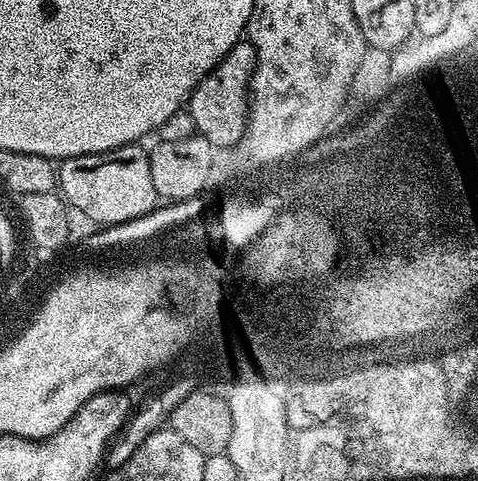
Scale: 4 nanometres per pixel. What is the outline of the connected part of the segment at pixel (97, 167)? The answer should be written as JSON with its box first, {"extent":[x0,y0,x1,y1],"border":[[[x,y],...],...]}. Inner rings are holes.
{"extent":[58,144,158,226],"border":[[[133,144],[131,146],[119,146],[116,150],[107,150],[101,154],[87,154],[86,156],[78,156],[77,158],[66,158],[59,163],[58,166],[58,190],[62,195],[65,203],[73,211],[76,210],[80,214],[85,214],[89,218],[89,223],[95,224],[100,223],[103,226],[114,226],[120,225],[123,222],[128,222],[134,220],[136,217],[142,217],[143,214],[148,214],[158,206],[158,199],[156,193],[154,192],[154,180],[150,180],[150,160],[148,159],[149,151],[147,149],[143,150],[143,145]]]}

